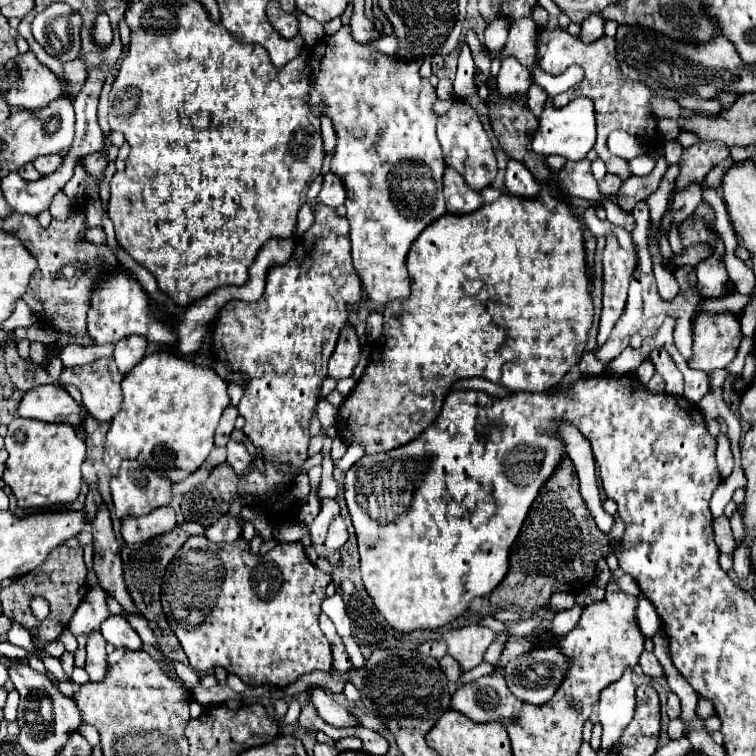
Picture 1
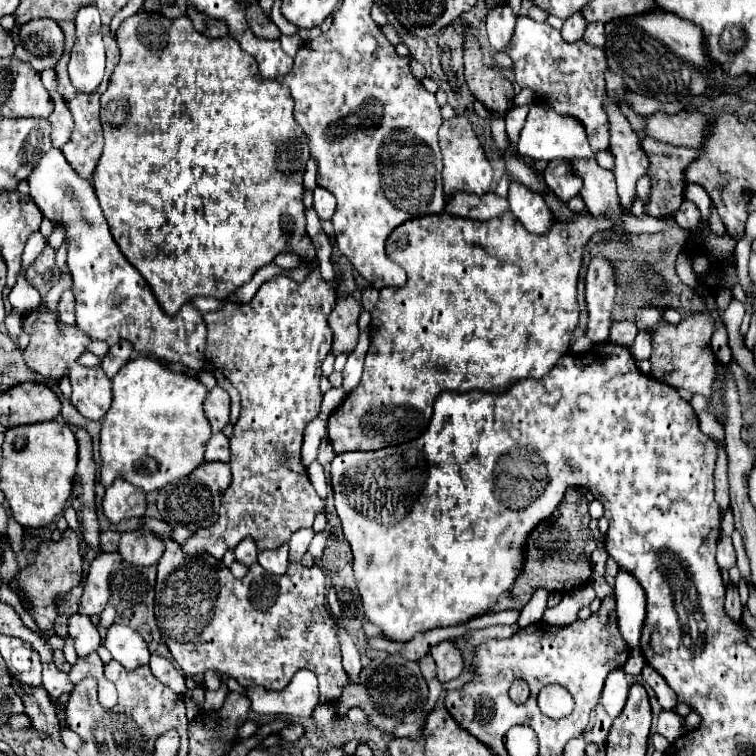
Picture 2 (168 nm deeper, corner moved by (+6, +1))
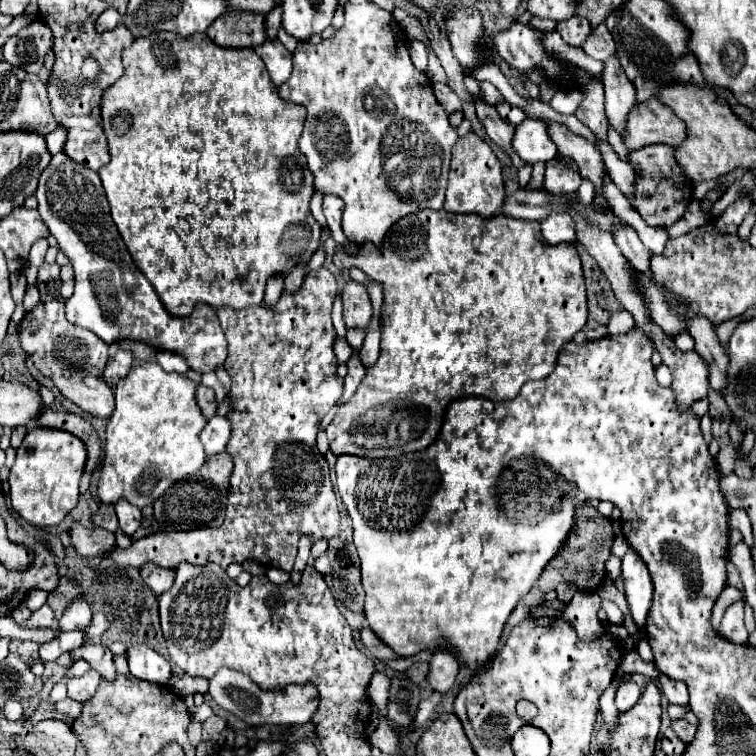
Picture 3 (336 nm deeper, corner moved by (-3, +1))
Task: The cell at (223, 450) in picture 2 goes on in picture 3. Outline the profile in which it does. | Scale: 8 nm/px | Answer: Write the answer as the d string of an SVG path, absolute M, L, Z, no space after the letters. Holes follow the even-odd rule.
M217 415L217 417L209 419L205 429L201 431L201 443L205 447L207 457L225 451L225 447L229 443L229 435L231 435L231 423L227 421L227 417Z

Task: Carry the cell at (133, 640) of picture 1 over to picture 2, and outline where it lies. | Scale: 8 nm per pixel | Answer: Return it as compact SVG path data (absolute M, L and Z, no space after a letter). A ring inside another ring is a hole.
M112 625L108 629L106 649L112 653L114 661L118 661L128 671L148 665L148 661L150 661L150 651L148 651L142 635L124 625Z

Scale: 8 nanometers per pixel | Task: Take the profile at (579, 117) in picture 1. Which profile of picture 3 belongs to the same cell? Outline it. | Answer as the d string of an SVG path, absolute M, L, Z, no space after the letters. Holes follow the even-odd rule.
M525 119L513 137L513 149L527 163L549 161L557 155L557 145L549 139L547 123L541 119Z

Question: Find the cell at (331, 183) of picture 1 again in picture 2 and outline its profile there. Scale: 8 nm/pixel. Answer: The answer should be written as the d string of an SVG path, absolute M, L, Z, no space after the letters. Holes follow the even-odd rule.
M316 187L314 191L314 211L322 221L330 221L336 209L336 199L330 191L324 191L322 187Z

